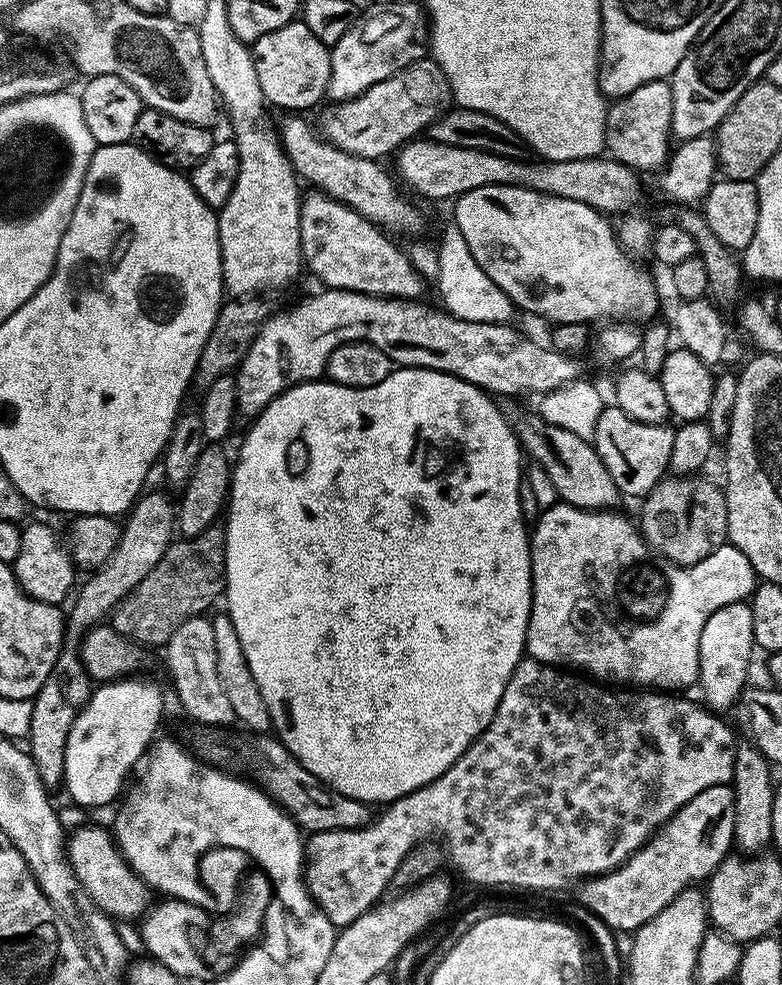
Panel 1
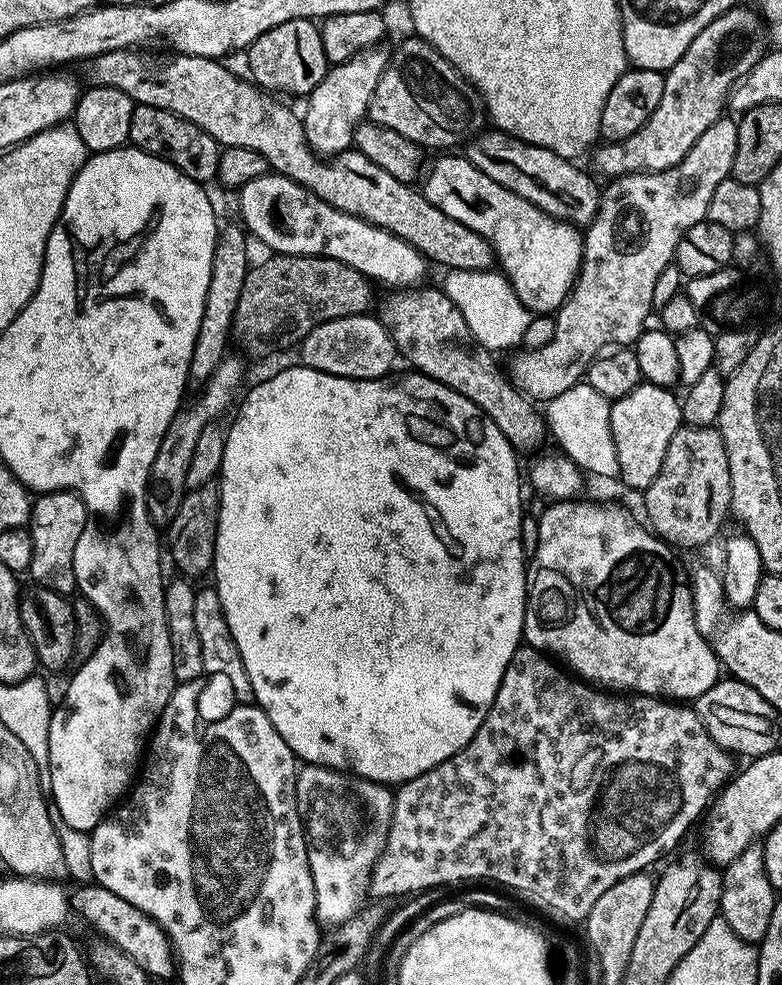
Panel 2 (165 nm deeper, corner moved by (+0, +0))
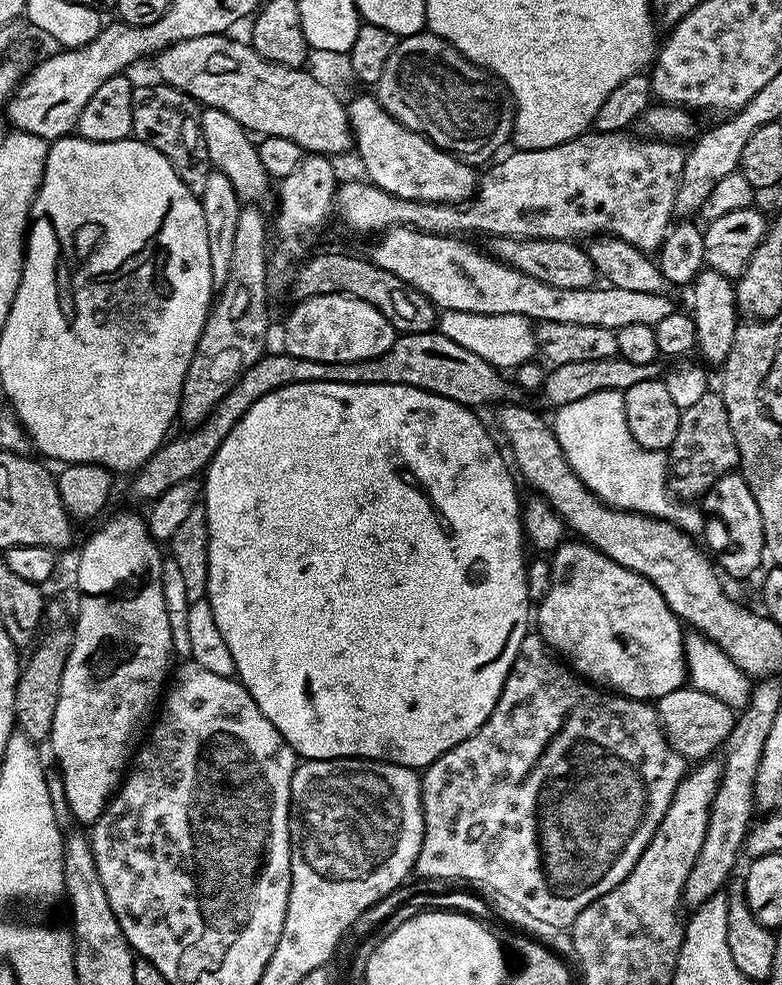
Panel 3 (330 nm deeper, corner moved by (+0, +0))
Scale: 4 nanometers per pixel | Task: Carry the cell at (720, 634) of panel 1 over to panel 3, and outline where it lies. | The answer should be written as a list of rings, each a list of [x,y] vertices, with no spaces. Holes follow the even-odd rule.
[[[733,470],[720,476],[712,489],[704,493],[702,508],[705,513],[713,512],[717,522],[724,527],[724,532],[716,532],[712,536],[711,555],[715,563],[721,569],[724,567],[736,580],[744,580],[756,571],[759,573],[760,563],[766,560],[762,514],[758,510],[758,502],[754,502],[754,494],[750,494],[750,486],[739,471]]]

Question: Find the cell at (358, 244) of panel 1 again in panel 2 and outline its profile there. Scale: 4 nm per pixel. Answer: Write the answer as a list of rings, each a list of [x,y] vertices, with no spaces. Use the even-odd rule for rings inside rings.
[[[417,286],[415,288],[405,288],[403,290],[392,290],[387,294],[388,301],[378,308],[378,319],[386,326],[390,338],[394,342],[397,353],[409,360],[411,367],[415,371],[421,372],[424,376],[434,378],[442,382],[447,388],[453,388],[458,394],[470,398],[474,406],[481,408],[486,415],[502,430],[502,434],[512,447],[521,453],[535,453],[540,443],[546,440],[546,420],[543,415],[536,413],[537,405],[529,397],[525,396],[519,388],[509,379],[500,380],[500,372],[496,369],[496,360],[483,347],[481,341],[472,336],[470,326],[466,326],[466,318],[462,318],[462,310],[454,306],[454,302],[448,297],[443,287],[428,288],[429,286]]]

